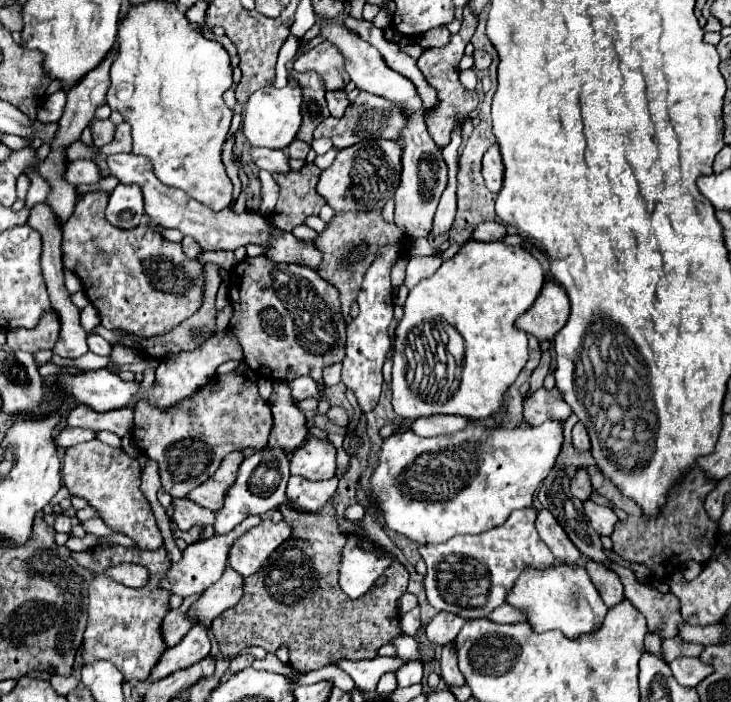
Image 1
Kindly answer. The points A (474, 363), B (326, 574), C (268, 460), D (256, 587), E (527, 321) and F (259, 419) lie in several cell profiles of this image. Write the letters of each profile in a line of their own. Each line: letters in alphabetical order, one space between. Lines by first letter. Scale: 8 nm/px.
A
B D
C
E
F

